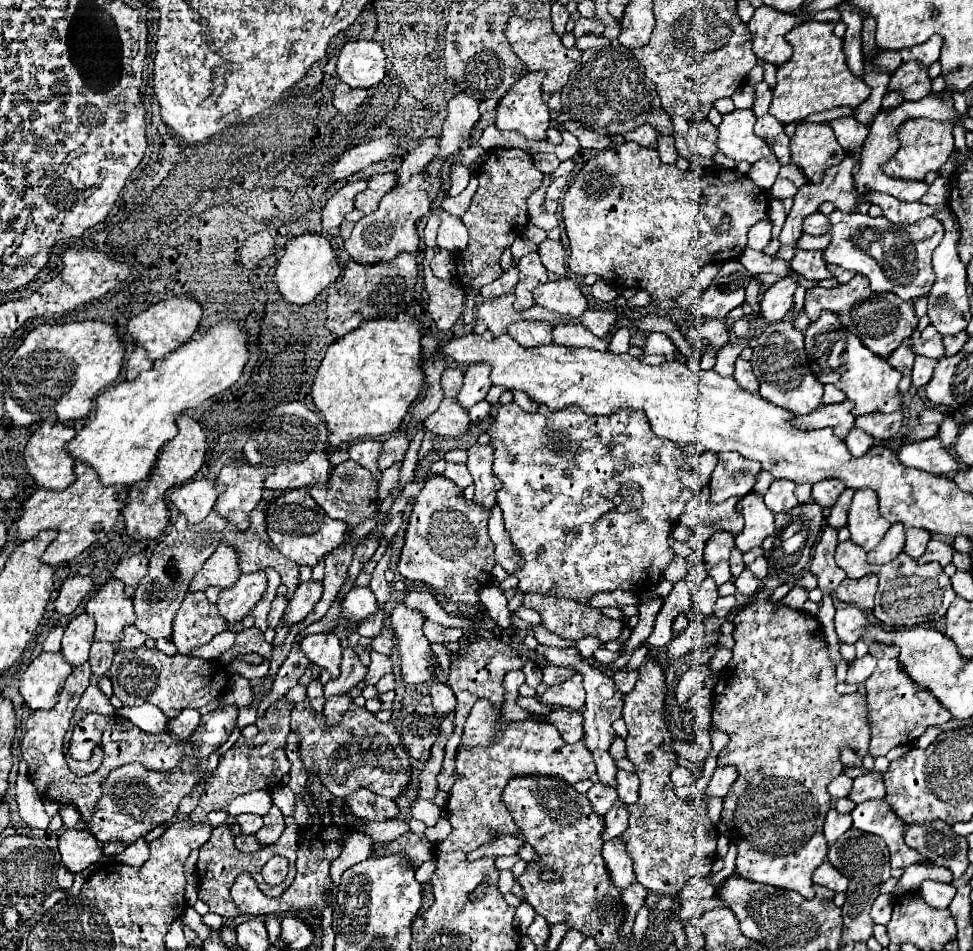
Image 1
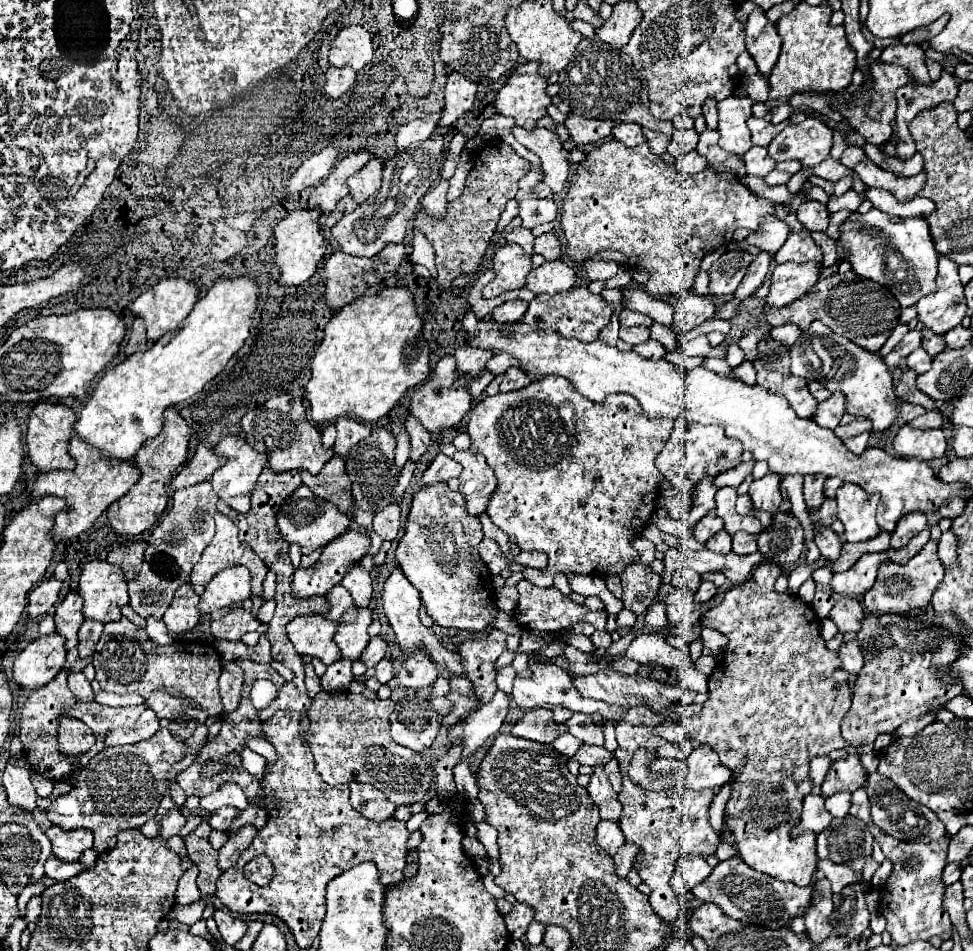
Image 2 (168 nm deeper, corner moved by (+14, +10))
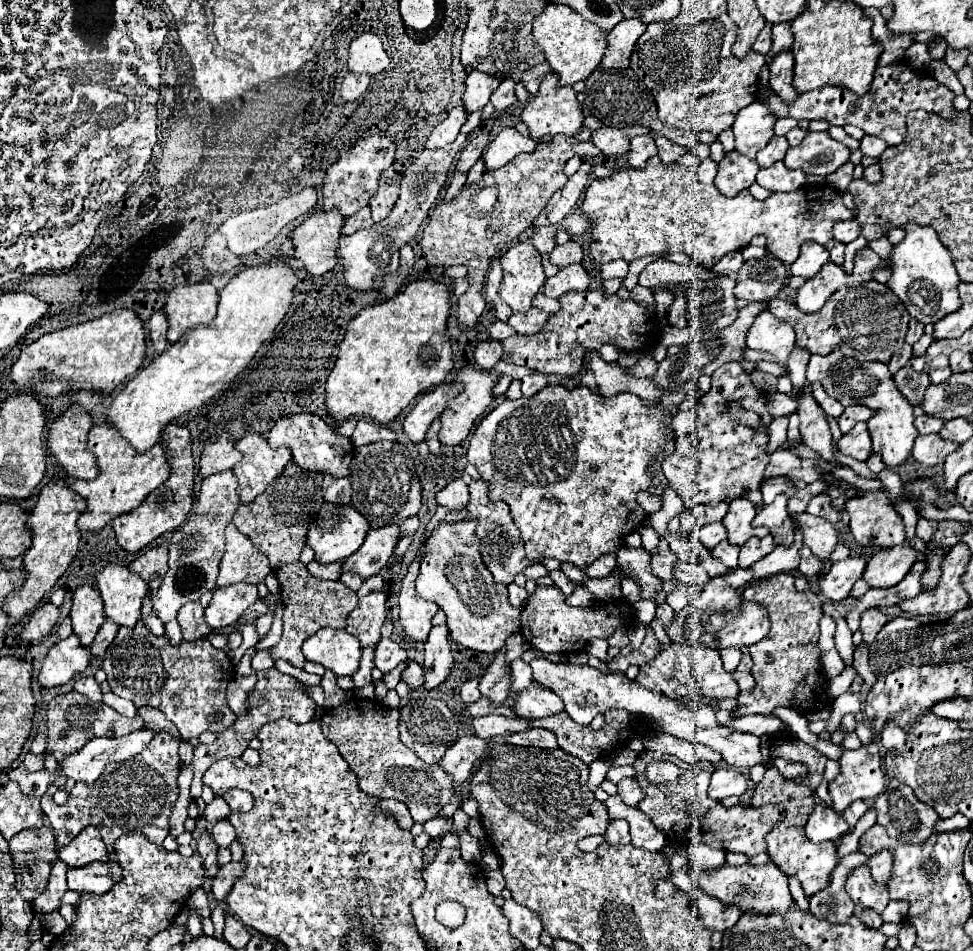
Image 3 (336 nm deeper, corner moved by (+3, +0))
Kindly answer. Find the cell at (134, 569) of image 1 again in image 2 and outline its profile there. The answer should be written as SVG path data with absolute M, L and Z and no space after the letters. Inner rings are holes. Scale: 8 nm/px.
M134 542L134 544L128 544L128 546L114 548L108 554L108 562L120 566L122 572L124 572L124 578L132 580L140 572L140 564L142 564L146 546L148 546L146 542Z

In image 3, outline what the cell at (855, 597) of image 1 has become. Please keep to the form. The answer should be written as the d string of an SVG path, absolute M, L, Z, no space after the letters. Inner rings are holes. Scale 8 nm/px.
M907 534L907 542L903 546L893 546L885 550L881 548L879 552L875 552L867 562L863 578L871 588L891 588L905 578L917 558L919 552L909 546Z

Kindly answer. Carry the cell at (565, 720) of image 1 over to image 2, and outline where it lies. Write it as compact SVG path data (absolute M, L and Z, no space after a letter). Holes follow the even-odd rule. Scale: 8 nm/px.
M534 708L526 712L524 718L512 726L512 734L542 744L554 742L554 738L558 736L558 724L554 722L554 712L550 708Z

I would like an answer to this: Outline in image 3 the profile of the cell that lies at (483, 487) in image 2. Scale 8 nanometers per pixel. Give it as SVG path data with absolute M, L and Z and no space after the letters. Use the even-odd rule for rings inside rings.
M483 480L469 484L469 506L467 506L467 518L477 522L477 538L479 538L479 552L483 556L483 562L487 570L493 574L493 578L505 586L509 586L515 578L515 574L523 572L529 566L529 560L525 556L523 540L519 534L519 528L513 524L509 506L505 502L491 502L487 498L487 484Z

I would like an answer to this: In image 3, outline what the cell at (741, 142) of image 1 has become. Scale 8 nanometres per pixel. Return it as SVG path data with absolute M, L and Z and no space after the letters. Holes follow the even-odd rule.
M755 100L747 108L743 108L743 112L737 114L733 124L735 150L753 160L757 152L765 148L767 142L775 136L773 132L775 122L777 116L765 102Z

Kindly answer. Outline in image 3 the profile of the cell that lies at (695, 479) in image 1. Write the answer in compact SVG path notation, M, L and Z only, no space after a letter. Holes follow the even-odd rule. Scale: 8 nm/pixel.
M731 362L711 376L711 390L695 408L673 416L671 426L675 430L677 448L663 462L663 474L667 476L669 486L681 496L685 508L731 502L731 496L747 496L755 508L763 508L761 482L765 480L765 468L769 464L769 436L765 432L751 432L745 424L735 424L735 420L729 420L727 412L723 412L723 404L737 402L741 408L759 412L759 416L763 416L763 424L771 424L773 416L767 412L763 396L765 394L753 386L751 376L743 366L739 362Z

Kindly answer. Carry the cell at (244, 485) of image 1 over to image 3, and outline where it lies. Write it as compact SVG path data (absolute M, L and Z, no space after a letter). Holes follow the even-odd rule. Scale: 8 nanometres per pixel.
M247 434L235 444L235 448L243 454L243 460L233 468L239 480L239 494L243 504L251 504L257 494L283 472L291 460L291 452L289 448L273 450L261 434Z

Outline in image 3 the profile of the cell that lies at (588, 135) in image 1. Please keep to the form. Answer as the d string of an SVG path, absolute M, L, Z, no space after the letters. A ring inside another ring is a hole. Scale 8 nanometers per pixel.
M627 126L627 128L599 128L593 132L591 142L607 156L617 156L629 152L631 138L637 134L651 134L649 128L645 126Z

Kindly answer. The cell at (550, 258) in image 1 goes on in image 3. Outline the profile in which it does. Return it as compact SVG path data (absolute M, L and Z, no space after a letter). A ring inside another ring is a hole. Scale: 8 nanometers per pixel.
M569 240L569 242L563 244L563 246L555 246L553 252L549 254L549 260L551 260L555 266L559 266L559 268L577 264L577 262L583 260L583 248L581 248L579 242Z

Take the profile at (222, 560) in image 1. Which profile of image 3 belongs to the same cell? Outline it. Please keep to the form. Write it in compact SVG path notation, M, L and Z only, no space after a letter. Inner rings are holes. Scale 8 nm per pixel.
M233 524L225 530L227 536L227 550L221 560L221 570L217 578L217 586L229 586L237 582L259 584L271 572L267 556L259 552L251 540L241 534Z

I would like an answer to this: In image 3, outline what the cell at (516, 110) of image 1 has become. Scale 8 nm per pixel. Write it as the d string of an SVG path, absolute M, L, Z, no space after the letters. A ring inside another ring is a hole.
M553 72L545 74L543 82L539 84L539 92L535 98L531 98L521 114L521 120L529 126L529 132L531 132L531 138L533 140L541 140L545 134L567 134L567 136L575 136L581 126L583 126L583 110L581 110L581 104L577 100L577 94L571 86L559 86L557 84L557 76Z

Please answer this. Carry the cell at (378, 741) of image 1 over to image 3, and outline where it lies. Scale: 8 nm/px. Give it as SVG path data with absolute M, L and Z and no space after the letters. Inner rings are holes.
M351 698L339 708L325 710L319 722L323 734L339 748L349 768L357 774L363 792L381 800L395 798L405 802L411 812L411 818L421 824L439 816L441 808L451 800L451 776L447 776L439 768L439 764L425 764L415 752L401 744L397 730L397 708L387 708L379 700Z

